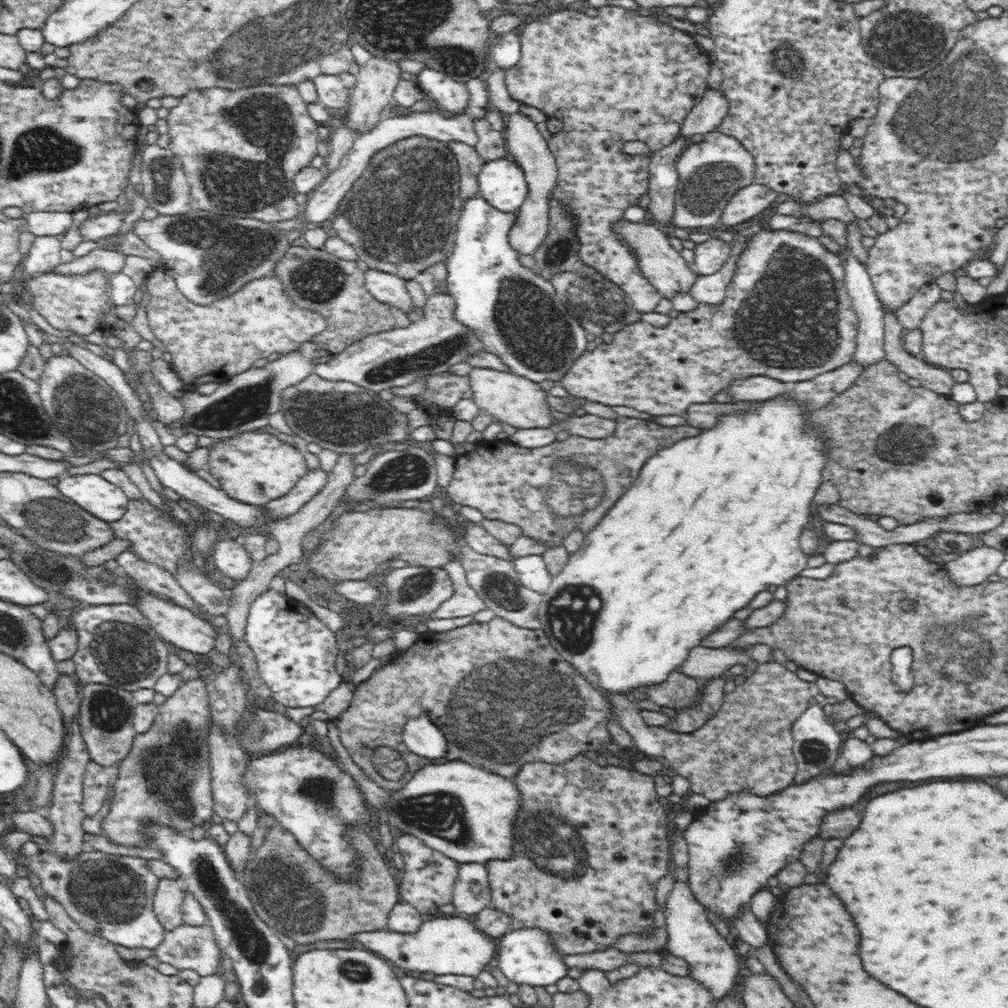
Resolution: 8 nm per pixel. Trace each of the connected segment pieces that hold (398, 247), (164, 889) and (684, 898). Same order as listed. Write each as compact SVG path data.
M415 134L397 140L373 155L363 176L336 210L334 230L342 240L354 247L358 258L364 260L368 268L389 272L403 279L415 279L422 270L445 261L453 251L456 223L463 207L459 199L459 166L456 162L448 143Z
M163 878L153 895L153 911L166 931L174 930L183 923L181 906L184 889L180 881Z
M684 881L674 884L663 913L667 927L666 951L688 962L692 970L691 977L706 986L714 999L724 999L737 986L739 979L740 962L734 949L735 941L719 937L715 928L708 923L706 910L696 901Z

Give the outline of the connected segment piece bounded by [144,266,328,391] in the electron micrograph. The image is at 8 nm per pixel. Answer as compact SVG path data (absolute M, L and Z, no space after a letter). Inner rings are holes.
M165 266L153 269L144 282L151 292L145 307L148 325L172 354L171 368L178 372L179 379L190 391L196 391L206 382L224 382L270 354L284 355L328 328L319 312L293 303L275 274L252 280L246 288L239 288L240 292L232 292L224 296L224 300L215 300L212 308L188 304L188 299L180 296L173 270Z

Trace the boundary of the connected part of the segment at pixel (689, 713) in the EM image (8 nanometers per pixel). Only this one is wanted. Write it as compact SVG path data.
M776 662L755 665L748 673L747 680L728 694L724 694L725 682L722 678L708 682L700 704L696 708L687 706L676 710L676 718L670 720L668 728L646 724L639 713L640 709L630 697L620 693L602 693L609 699L616 721L632 735L638 750L652 756L662 756L674 769L686 766L686 770L674 771L690 782L690 793L703 794L716 801L726 798L728 794L743 792L766 798L793 782L797 773L797 760L793 755L793 724L810 706L810 698L819 693L818 687L814 681L804 681Z

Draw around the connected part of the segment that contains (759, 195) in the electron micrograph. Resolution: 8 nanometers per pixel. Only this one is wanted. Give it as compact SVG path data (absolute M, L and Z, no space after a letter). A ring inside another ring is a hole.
M755 183L746 185L724 206L718 227L723 229L750 220L766 208L775 206L778 197L778 193L766 186Z

